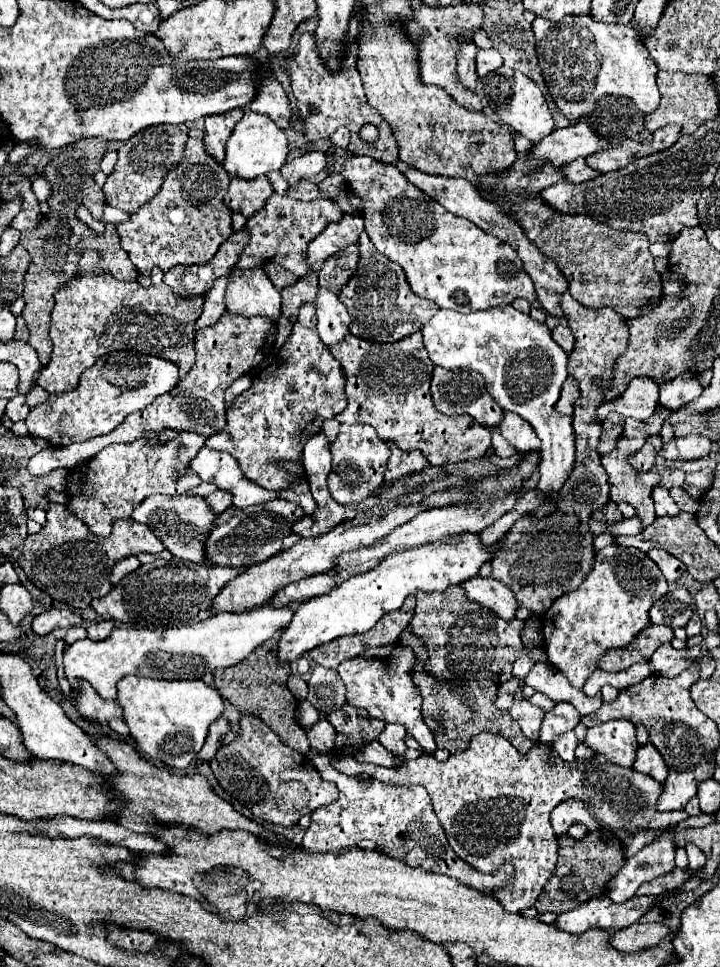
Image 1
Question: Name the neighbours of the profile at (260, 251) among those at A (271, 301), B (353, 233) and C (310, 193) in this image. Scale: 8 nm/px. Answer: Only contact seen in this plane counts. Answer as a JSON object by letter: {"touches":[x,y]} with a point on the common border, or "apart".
{"A":{"touches":[250,267]},"B":{"touches":[314,238]},"C":{"touches":[302,200]}}

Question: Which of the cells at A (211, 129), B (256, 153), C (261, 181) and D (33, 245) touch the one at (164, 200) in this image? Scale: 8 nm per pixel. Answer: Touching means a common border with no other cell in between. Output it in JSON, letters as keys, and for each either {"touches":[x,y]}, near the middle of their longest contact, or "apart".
{"A":{"touches":[210,154]},"B":{"touches":[226,170]},"C":{"touches":[225,194]},"D":{"touches":[125,252]}}

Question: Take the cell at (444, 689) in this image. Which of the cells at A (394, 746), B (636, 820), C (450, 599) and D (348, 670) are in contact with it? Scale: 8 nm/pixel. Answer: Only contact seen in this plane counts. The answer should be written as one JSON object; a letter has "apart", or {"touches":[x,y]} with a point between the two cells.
{"A":"apart","B":{"touches":[504,737]},"C":{"touches":[440,679]},"D":{"touches":[419,693]}}

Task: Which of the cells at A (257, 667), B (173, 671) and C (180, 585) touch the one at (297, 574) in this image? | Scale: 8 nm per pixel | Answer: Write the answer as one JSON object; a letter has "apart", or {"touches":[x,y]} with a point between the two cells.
{"A":"apart","B":{"touches":[237,613]},"C":{"touches":[224,585]}}

